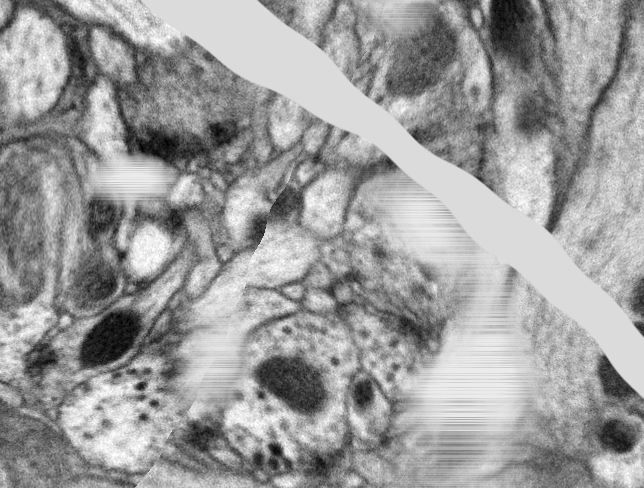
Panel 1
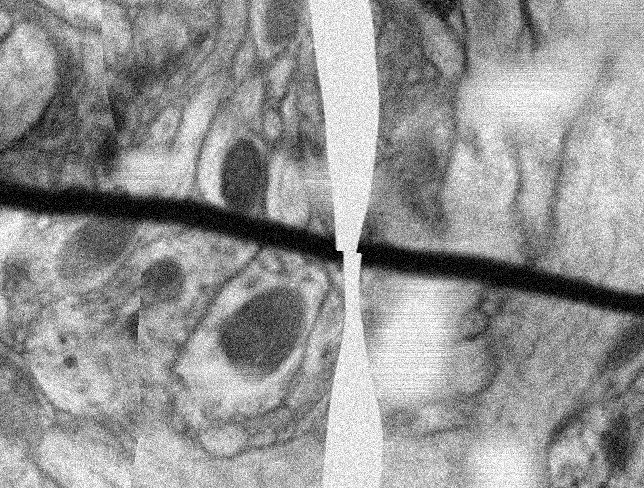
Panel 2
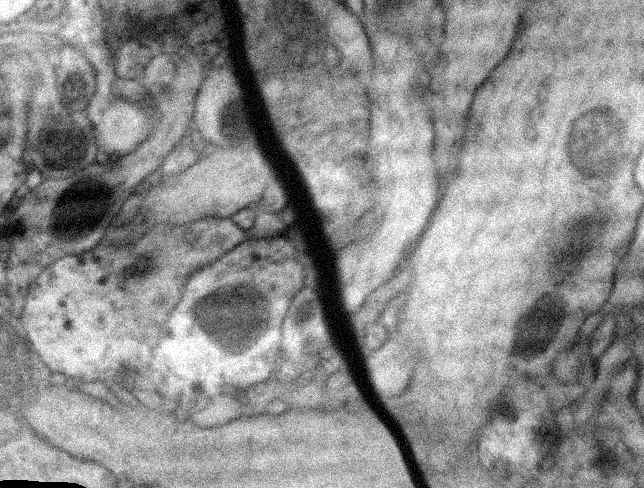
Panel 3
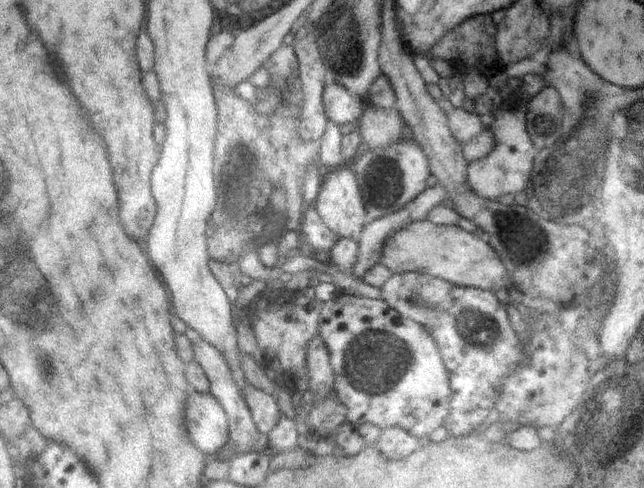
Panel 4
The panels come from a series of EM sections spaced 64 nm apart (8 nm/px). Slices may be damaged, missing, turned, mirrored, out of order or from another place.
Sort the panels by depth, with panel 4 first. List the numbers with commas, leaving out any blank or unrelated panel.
4, 2, 3, 1

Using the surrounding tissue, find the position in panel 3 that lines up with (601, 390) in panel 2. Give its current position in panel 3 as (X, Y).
(521, 382)

